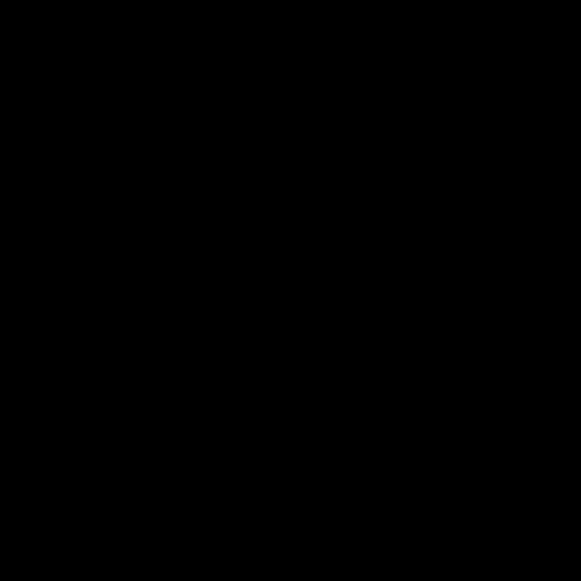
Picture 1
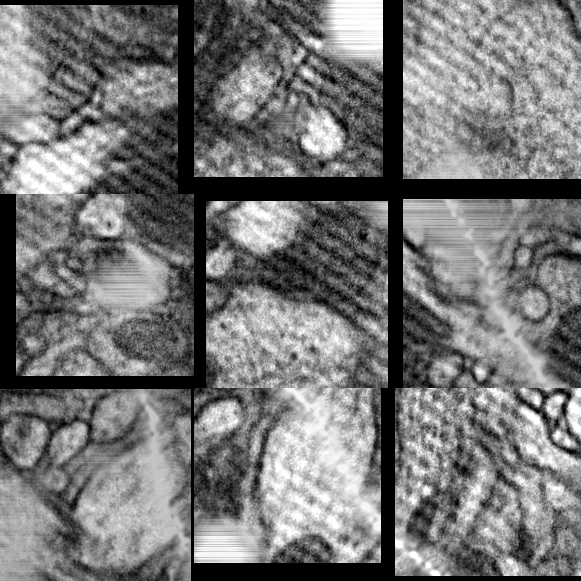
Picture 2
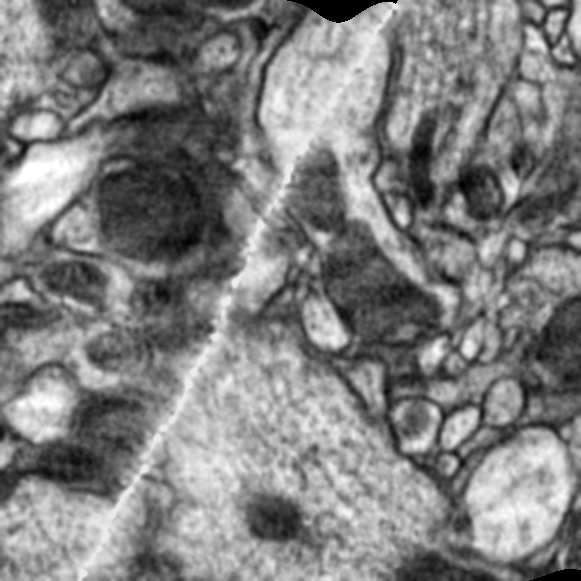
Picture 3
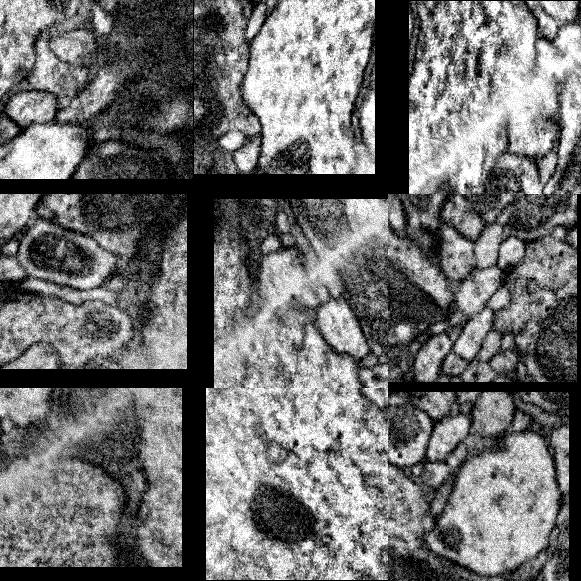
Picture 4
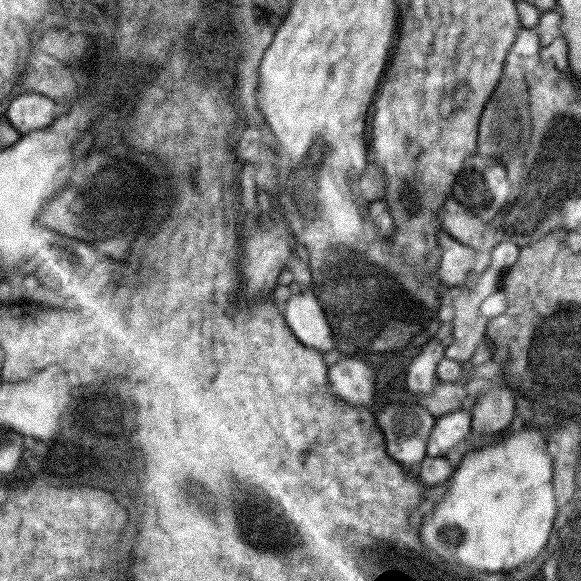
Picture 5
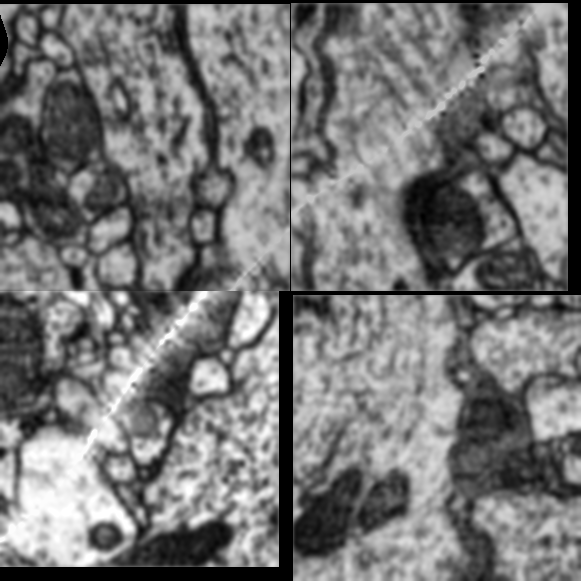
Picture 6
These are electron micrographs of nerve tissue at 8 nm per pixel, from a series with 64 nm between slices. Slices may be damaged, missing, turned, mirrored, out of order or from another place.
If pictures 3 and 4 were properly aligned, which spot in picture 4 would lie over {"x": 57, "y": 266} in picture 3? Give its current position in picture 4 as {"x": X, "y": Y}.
{"x": 49, "y": 243}

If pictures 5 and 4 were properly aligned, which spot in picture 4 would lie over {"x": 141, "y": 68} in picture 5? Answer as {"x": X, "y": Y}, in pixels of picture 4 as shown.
{"x": 140, "y": 64}

